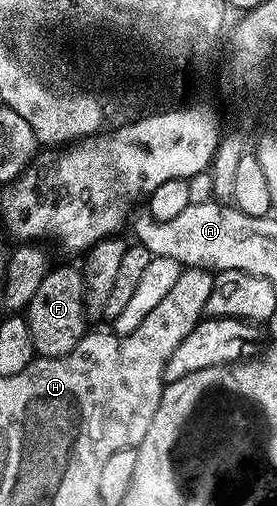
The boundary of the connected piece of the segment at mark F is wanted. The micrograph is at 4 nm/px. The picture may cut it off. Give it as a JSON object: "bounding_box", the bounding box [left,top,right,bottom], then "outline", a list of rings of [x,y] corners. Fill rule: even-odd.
{"bounding_box":[25,265,89,357],"outline":[[[71,265],[64,269],[52,268],[45,275],[45,279],[41,279],[41,287],[37,287],[33,299],[29,299],[25,316],[38,356],[60,357],[73,351],[73,347],[77,347],[77,343],[89,329],[89,321],[83,310],[82,272]]]}

